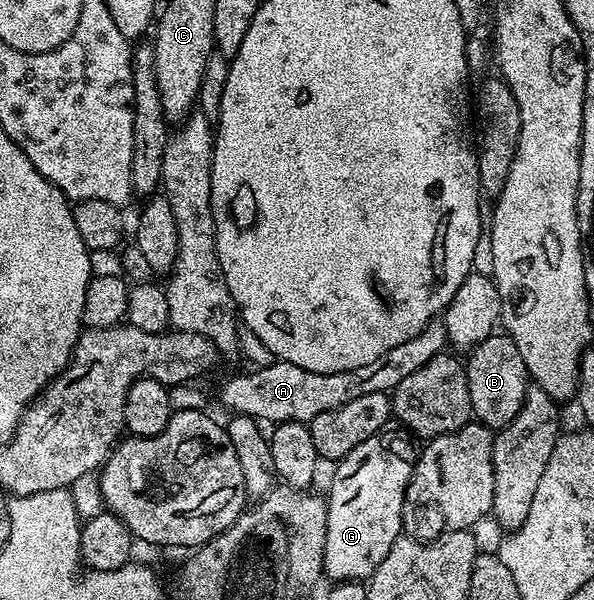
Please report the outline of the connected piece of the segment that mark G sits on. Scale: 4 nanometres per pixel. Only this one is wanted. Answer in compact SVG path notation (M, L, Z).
M399 429L379 430L370 440L362 440L345 458L335 463L332 483L328 486L326 501L326 544L324 545L324 574L332 577L333 583L358 582L371 578L372 574L386 560L394 540L402 536L404 529L404 497L408 481L412 479L412 468L416 465L418 446L407 433Z

